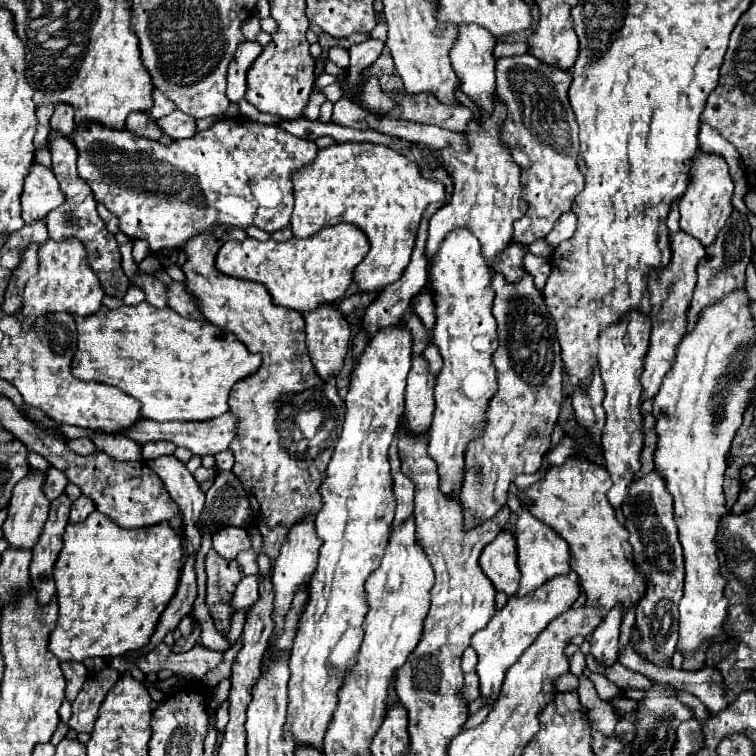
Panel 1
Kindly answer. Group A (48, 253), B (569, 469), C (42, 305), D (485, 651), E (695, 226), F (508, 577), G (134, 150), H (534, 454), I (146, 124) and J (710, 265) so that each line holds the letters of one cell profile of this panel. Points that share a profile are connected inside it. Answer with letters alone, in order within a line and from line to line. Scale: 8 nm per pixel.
A C
B
D
E
F
G
H
I
J

